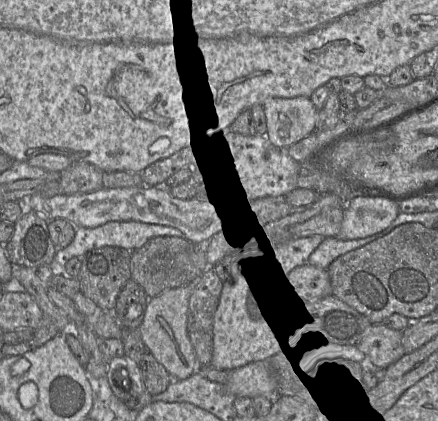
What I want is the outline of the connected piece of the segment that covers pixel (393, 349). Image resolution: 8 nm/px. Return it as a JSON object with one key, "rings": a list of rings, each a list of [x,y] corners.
{"rings":[[[370,323],[358,336],[359,350],[367,360],[381,369],[387,368],[405,354],[402,331],[384,323]]]}

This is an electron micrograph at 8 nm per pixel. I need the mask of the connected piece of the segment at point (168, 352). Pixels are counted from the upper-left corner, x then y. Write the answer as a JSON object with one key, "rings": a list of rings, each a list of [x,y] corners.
{"rings":[[[196,282],[164,291],[149,299],[143,321],[139,327],[142,341],[159,363],[177,380],[197,373],[199,363],[188,334],[189,300]]]}

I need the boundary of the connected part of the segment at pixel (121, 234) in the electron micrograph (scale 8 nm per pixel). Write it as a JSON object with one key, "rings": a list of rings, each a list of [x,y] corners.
{"rings":[[[109,221],[103,225],[93,228],[77,227],[73,241],[67,247],[57,250],[54,259],[49,266],[52,269],[53,275],[65,274],[64,266],[69,259],[73,257],[81,257],[85,253],[97,248],[113,246],[132,251],[141,247],[149,239],[154,237],[182,236],[183,234],[176,228],[137,221]]]}

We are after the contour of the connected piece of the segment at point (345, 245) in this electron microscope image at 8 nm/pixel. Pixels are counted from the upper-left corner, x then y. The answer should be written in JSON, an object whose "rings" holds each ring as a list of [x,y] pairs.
{"rings":[[[388,227],[381,232],[359,239],[342,240],[337,236],[326,237],[310,255],[308,260],[316,266],[328,268],[328,266],[339,256],[382,237],[387,233]]]}

